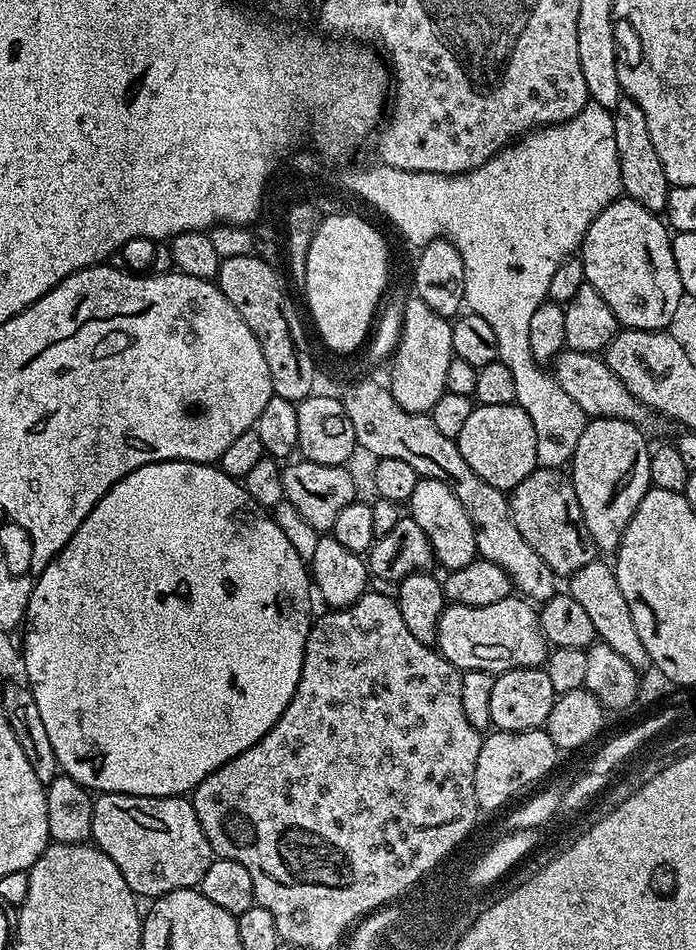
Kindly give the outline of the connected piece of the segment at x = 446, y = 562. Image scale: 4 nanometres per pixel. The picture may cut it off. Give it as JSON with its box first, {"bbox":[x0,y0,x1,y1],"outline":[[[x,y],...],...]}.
{"bbox":[406,479,477,570],"outline":[[[420,479],[414,486],[414,494],[406,501],[406,508],[412,520],[422,526],[422,534],[430,538],[432,554],[437,565],[441,564],[444,570],[465,568],[471,560],[477,559],[474,526],[462,502],[458,502],[454,490],[450,490],[446,482]]]}

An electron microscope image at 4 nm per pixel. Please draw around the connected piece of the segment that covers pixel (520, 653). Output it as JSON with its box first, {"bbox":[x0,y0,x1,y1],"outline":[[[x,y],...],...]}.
{"bbox":[435,594,550,674],"outline":[[[516,594],[490,606],[449,603],[438,622],[435,647],[455,668],[493,674],[508,672],[511,668],[541,667],[550,651],[549,642],[540,629],[537,609]]]}

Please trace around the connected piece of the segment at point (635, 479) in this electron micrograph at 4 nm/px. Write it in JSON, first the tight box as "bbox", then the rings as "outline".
{"bbox":[570,416,651,554],"outline":[[[597,416],[585,423],[582,438],[578,438],[578,446],[574,446],[574,454],[570,461],[572,485],[578,497],[579,508],[583,512],[584,528],[601,553],[612,554],[619,548],[622,534],[625,533],[634,510],[651,488],[650,443],[648,444],[647,438],[640,433],[640,426],[639,423],[617,416],[610,418]]]}

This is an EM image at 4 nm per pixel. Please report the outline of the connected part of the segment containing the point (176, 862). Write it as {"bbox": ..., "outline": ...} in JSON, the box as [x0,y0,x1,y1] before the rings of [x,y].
{"bbox":[91,795,214,898],"outline":[[[97,795],[92,802],[91,839],[122,870],[126,886],[140,898],[196,888],[214,859],[191,799],[184,796]]]}

